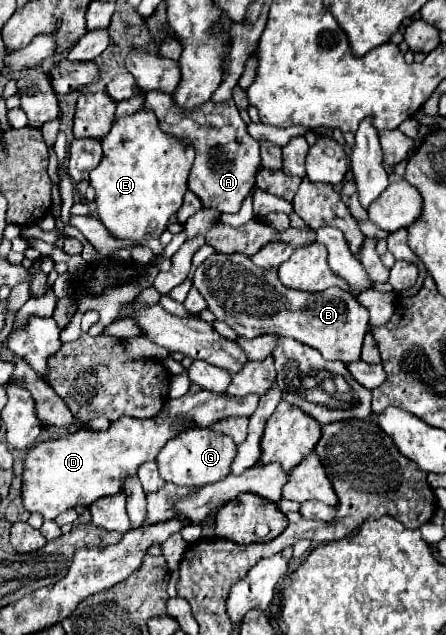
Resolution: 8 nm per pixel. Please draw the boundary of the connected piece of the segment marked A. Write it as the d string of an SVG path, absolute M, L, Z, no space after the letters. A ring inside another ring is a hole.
M147 92L145 110L151 110L165 134L189 140L195 146L195 162L189 174L189 190L193 190L203 206L215 208L217 212L237 212L243 198L249 194L255 184L255 172L259 168L259 142L253 140L247 132L245 122L235 108L235 102L205 102L193 112L181 112L169 94Z

